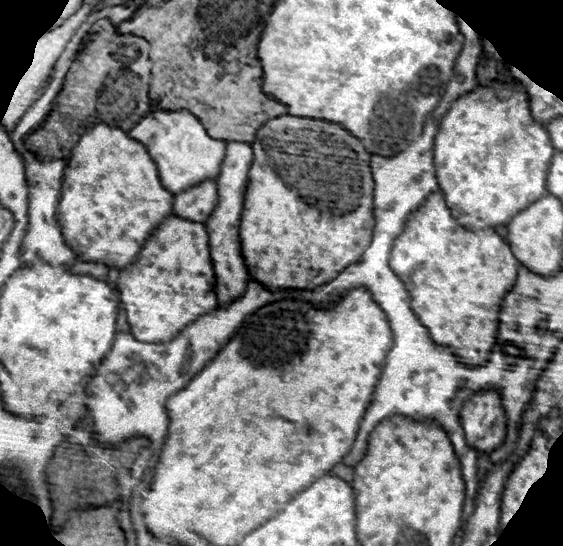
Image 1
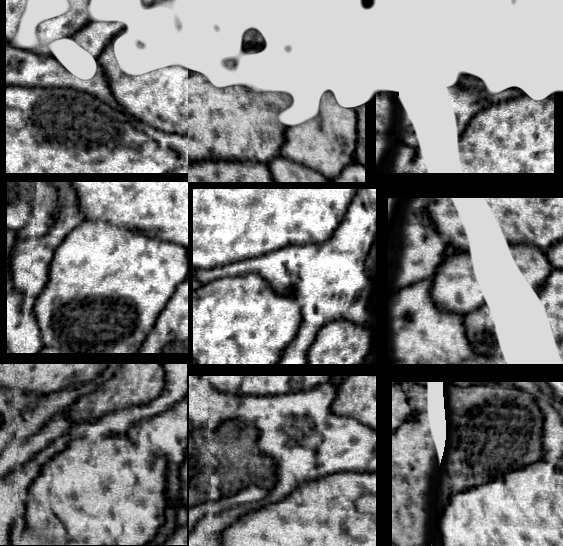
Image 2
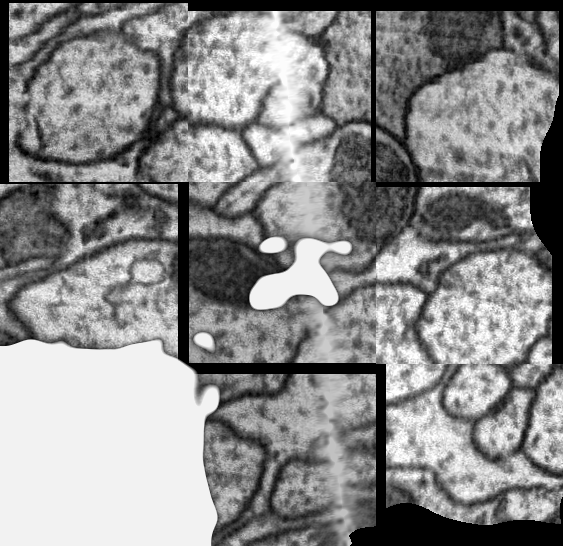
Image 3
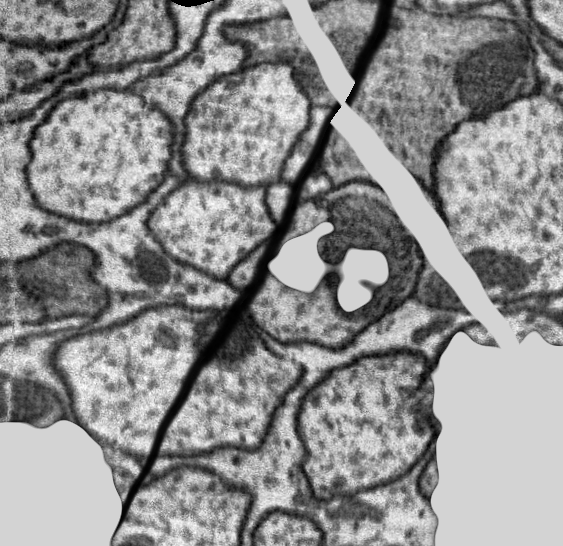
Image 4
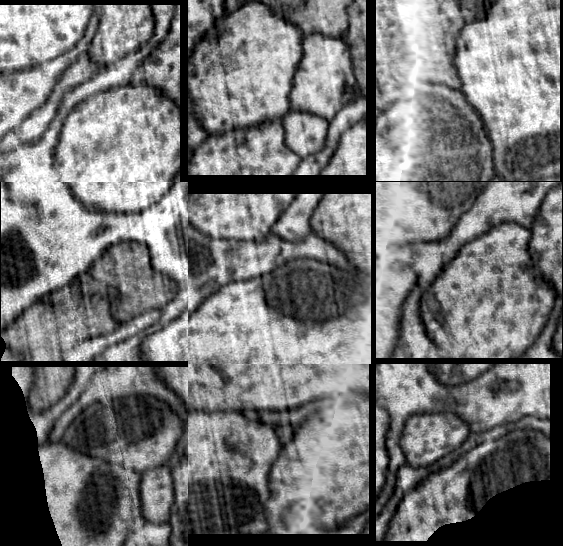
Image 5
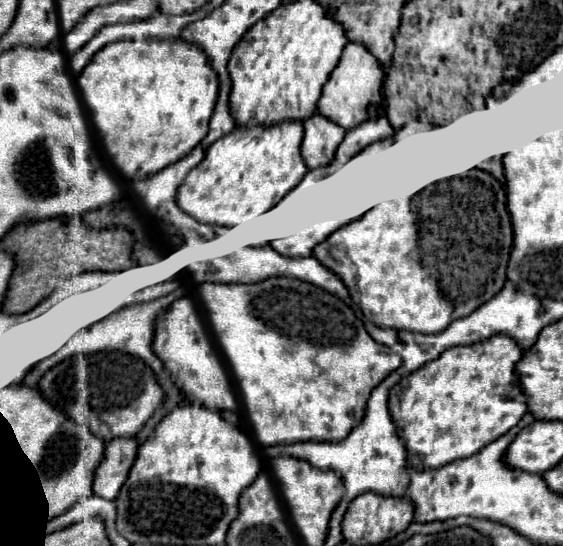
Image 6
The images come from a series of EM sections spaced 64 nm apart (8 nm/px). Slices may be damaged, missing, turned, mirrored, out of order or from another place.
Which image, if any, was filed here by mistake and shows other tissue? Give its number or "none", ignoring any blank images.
none

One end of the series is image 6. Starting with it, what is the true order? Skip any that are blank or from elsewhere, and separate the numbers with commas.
6, 5, 4, 3, 2, 1

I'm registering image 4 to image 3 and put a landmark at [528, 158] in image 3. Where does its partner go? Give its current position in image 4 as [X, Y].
[546, 213]

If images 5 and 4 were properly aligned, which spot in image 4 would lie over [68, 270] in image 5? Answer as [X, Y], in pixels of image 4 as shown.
[17, 251]

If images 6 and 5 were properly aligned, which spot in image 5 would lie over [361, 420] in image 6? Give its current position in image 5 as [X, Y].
[405, 338]

